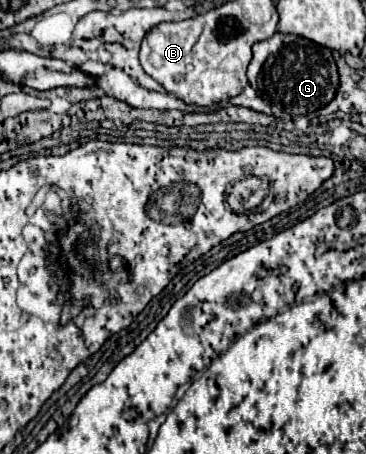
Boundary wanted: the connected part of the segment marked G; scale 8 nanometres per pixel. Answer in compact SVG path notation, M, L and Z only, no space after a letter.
M280 34L256 42L252 46L252 62L248 64L248 82L260 98L282 108L290 116L316 112L330 104L338 92L338 70L332 50L318 46L306 38Z

